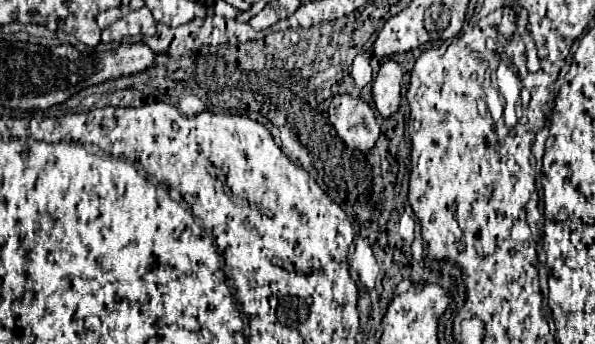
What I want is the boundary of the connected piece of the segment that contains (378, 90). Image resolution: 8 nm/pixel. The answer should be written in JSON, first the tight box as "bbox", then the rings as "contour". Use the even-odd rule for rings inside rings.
{"bbox":[373,60,403,118],"contour":[[[385,60],[379,68],[377,78],[373,80],[373,102],[375,102],[377,112],[383,118],[387,118],[399,110],[401,80],[403,80],[401,66],[393,60]]]}

